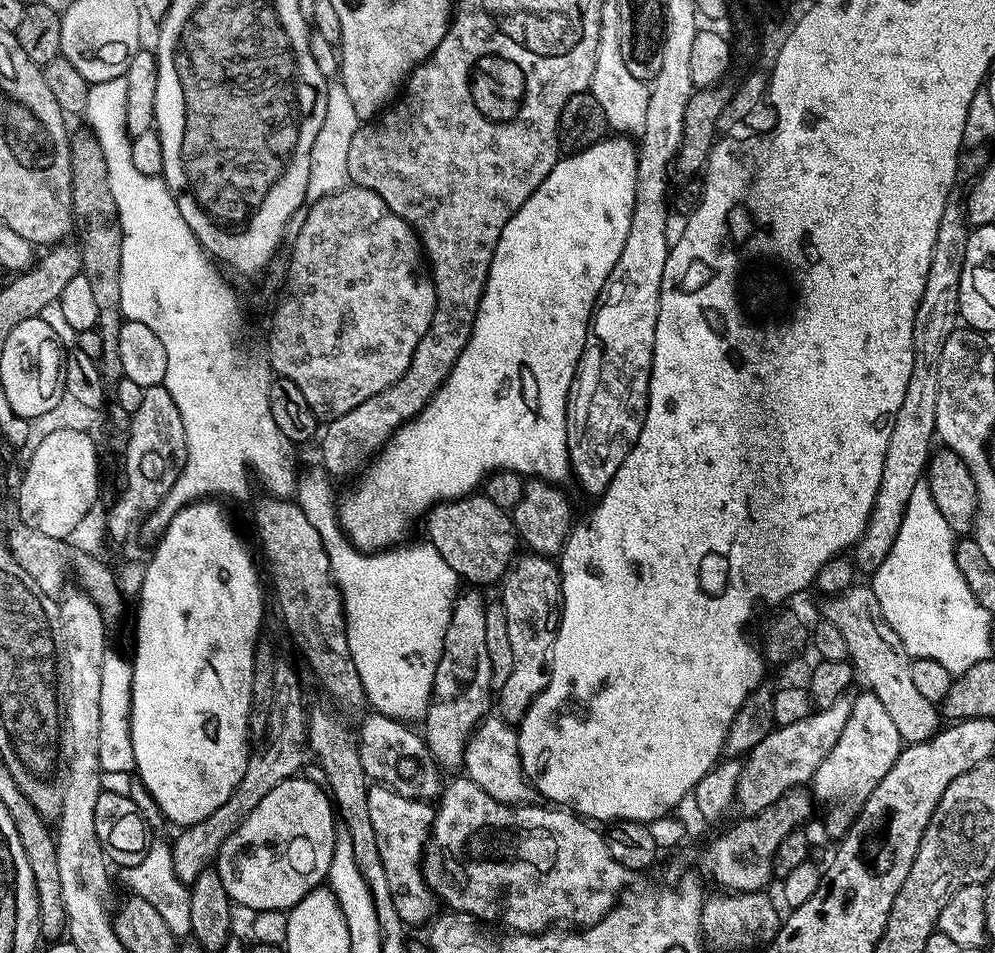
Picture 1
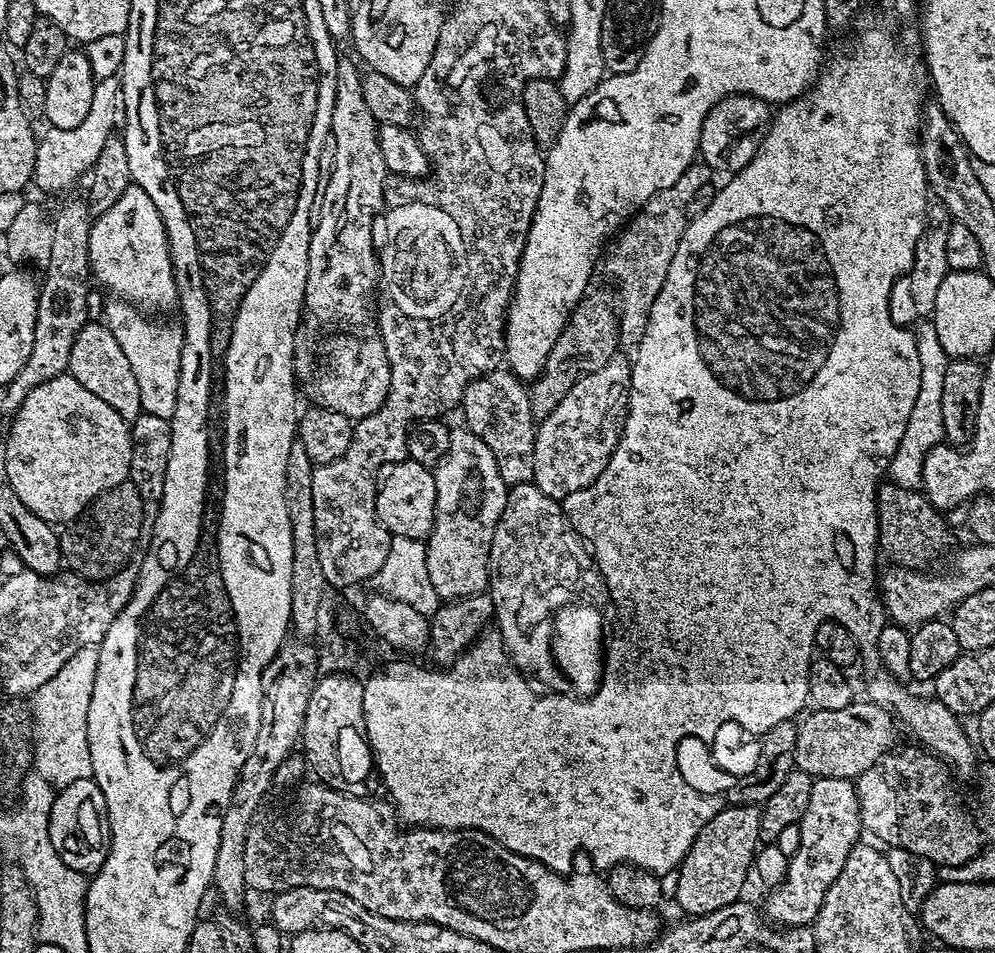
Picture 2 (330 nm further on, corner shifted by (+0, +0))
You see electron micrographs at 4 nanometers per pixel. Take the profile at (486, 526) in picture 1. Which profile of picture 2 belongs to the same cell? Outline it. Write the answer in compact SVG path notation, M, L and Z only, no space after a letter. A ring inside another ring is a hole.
M409 459L387 464L376 482L376 513L384 529L393 536L427 541L434 527L436 513L436 478L433 469Z

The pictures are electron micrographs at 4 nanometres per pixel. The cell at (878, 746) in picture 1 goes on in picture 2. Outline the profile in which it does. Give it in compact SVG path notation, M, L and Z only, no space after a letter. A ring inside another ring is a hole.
M816 778L810 790L810 806L799 822L801 841L798 850L788 857L784 881L771 889L766 916L776 926L808 926L815 921L826 898L826 890L842 874L850 850L861 839L860 807L853 781L842 778Z

